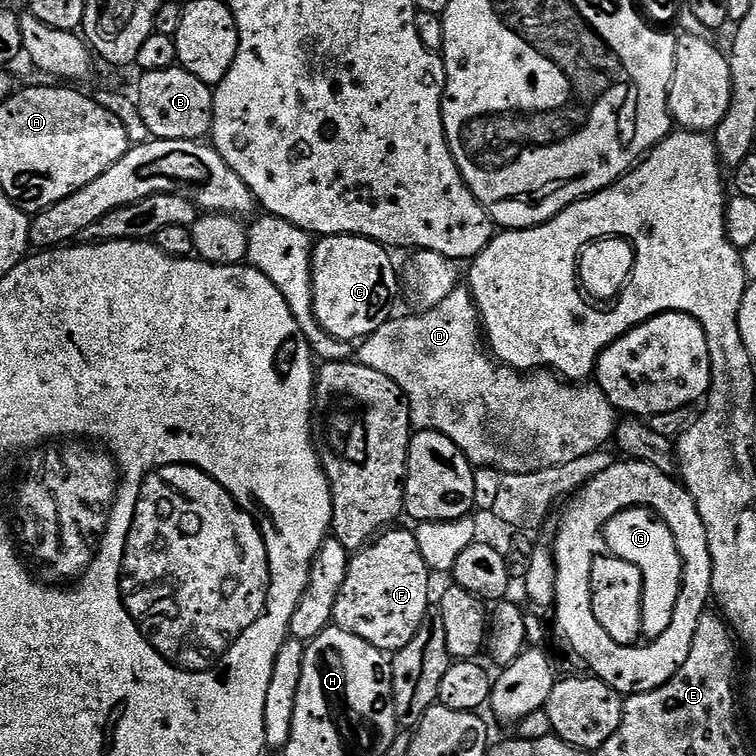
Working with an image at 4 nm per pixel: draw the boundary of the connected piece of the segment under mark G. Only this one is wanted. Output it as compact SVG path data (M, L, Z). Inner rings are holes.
M628 508L610 518L604 525L602 544L609 553L625 559L641 571L644 592L641 598L641 622L643 635L648 640L657 640L672 625L676 616L676 603L680 593L680 583L684 580L682 558L674 542L672 532L660 521L655 512L647 508Z

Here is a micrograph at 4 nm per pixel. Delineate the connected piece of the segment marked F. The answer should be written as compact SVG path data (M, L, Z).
M393 527L377 536L368 547L360 549L349 559L346 582L342 582L342 594L338 594L338 602L334 602L335 627L370 642L370 646L374 646L379 652L385 654L401 652L406 642L414 638L420 623L430 612L428 591L432 588L431 578L433 577L418 550L415 531L408 529L407 532L406 529L400 527Z

